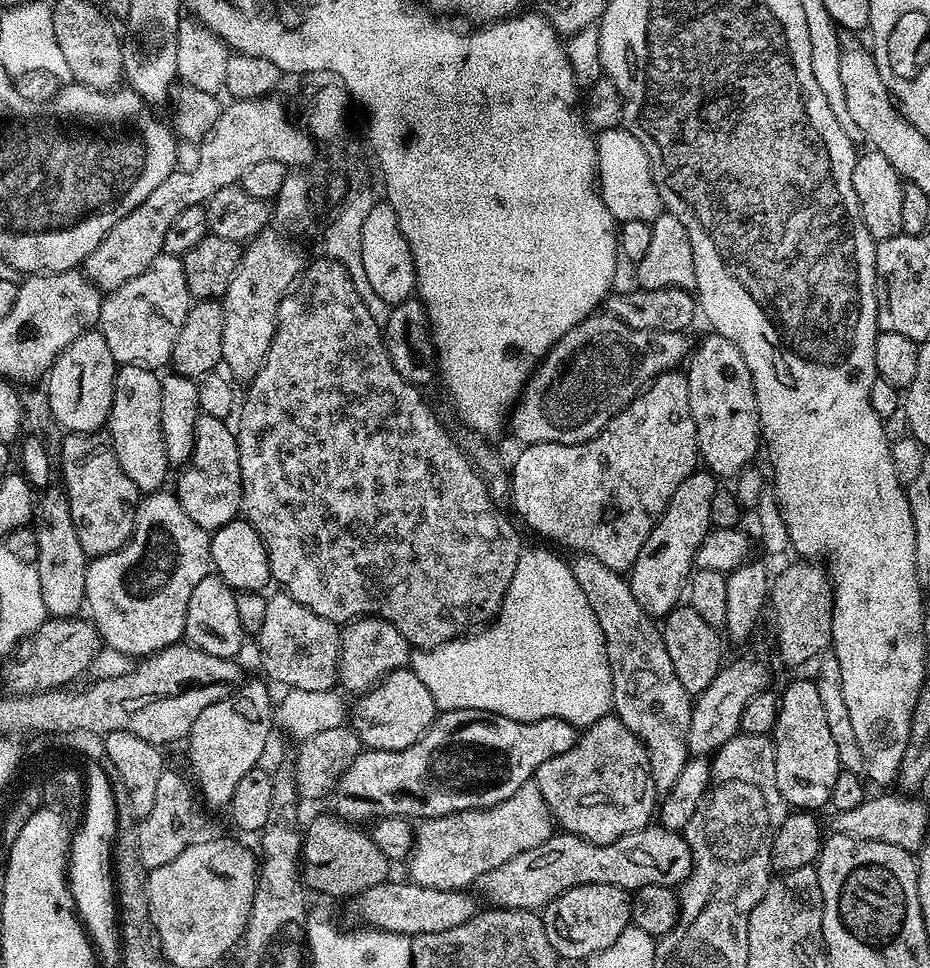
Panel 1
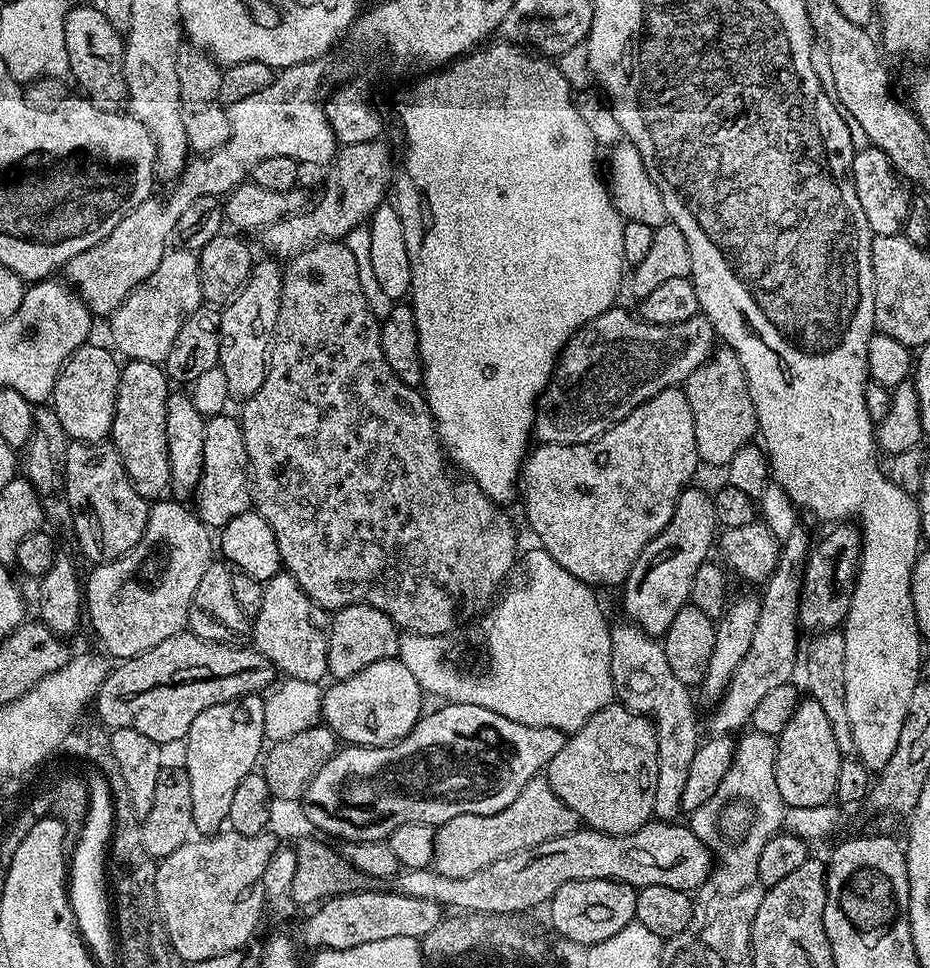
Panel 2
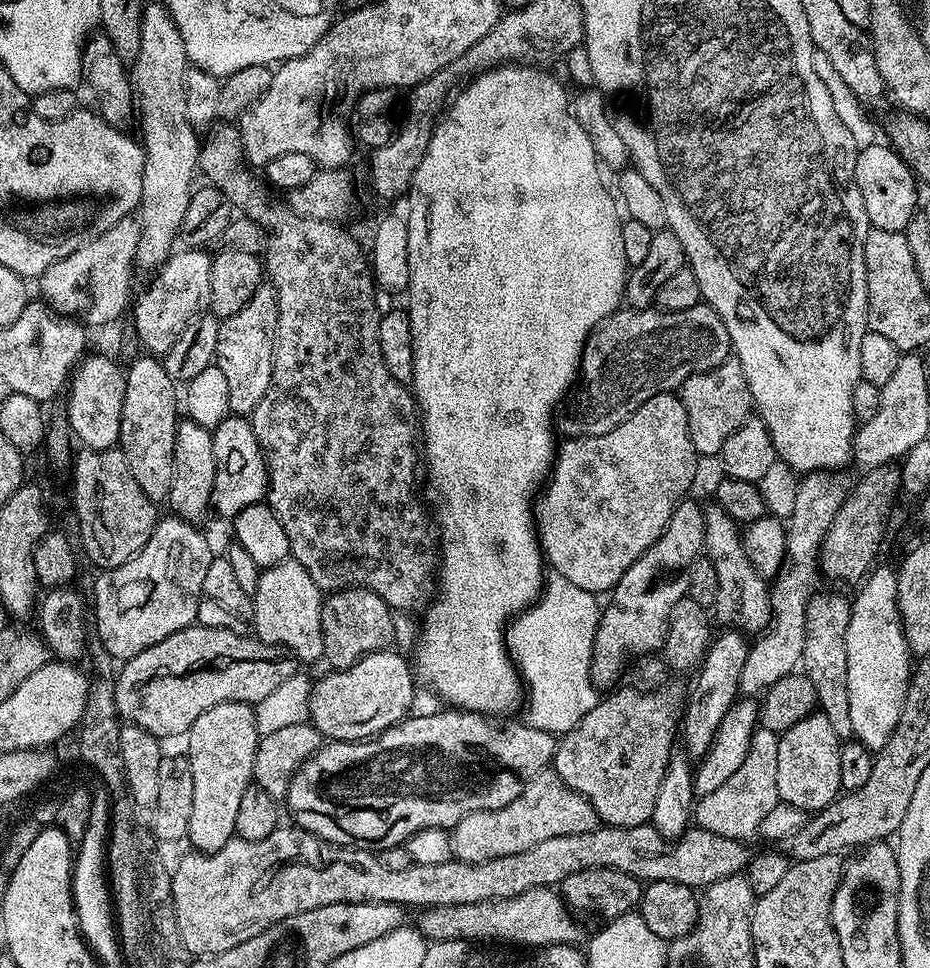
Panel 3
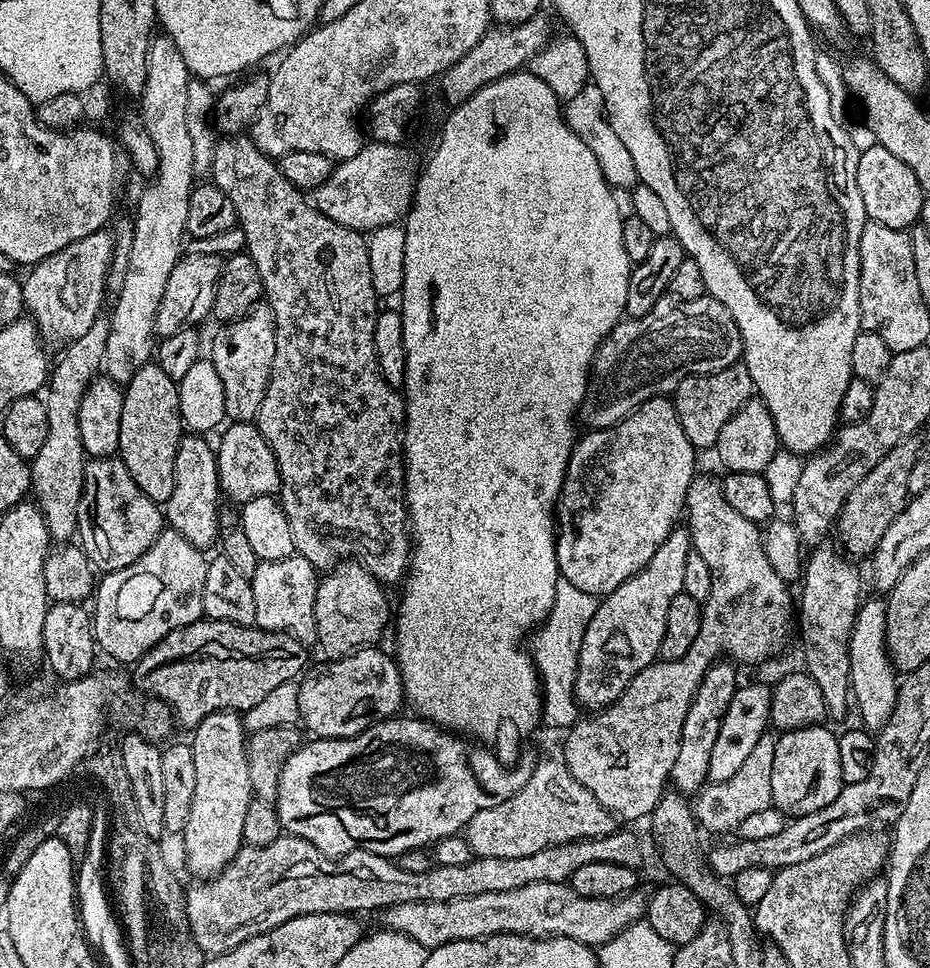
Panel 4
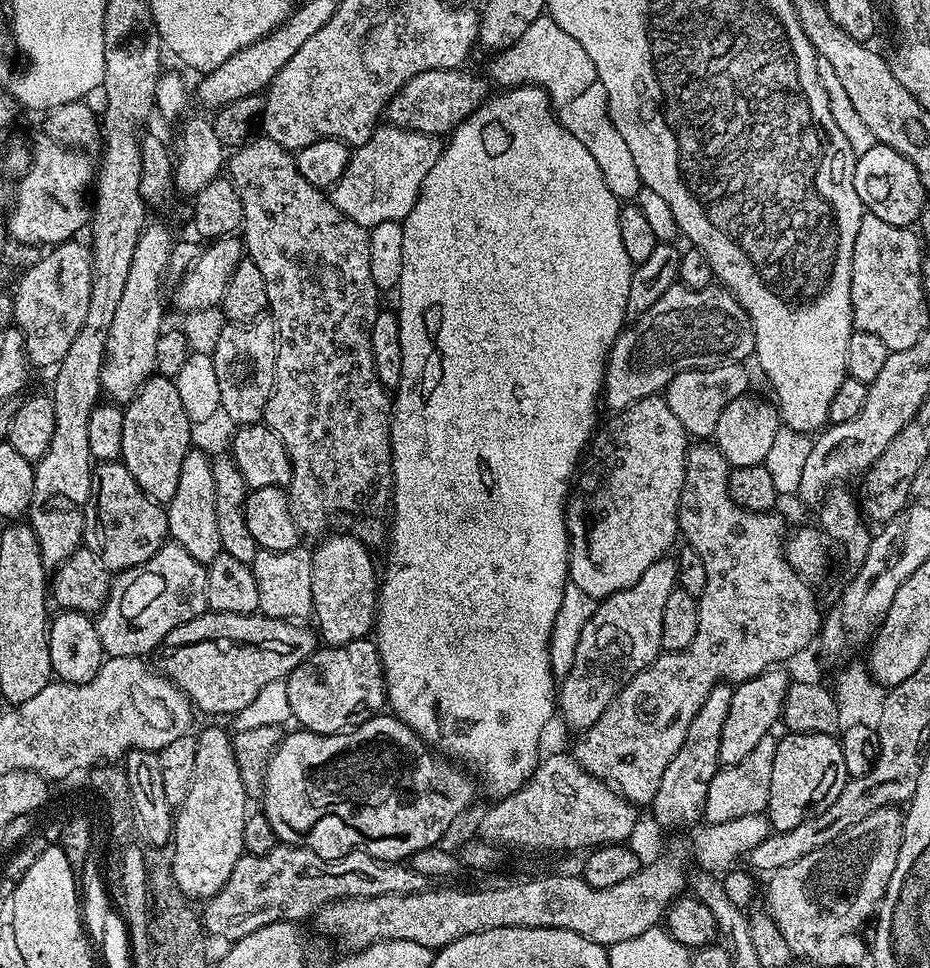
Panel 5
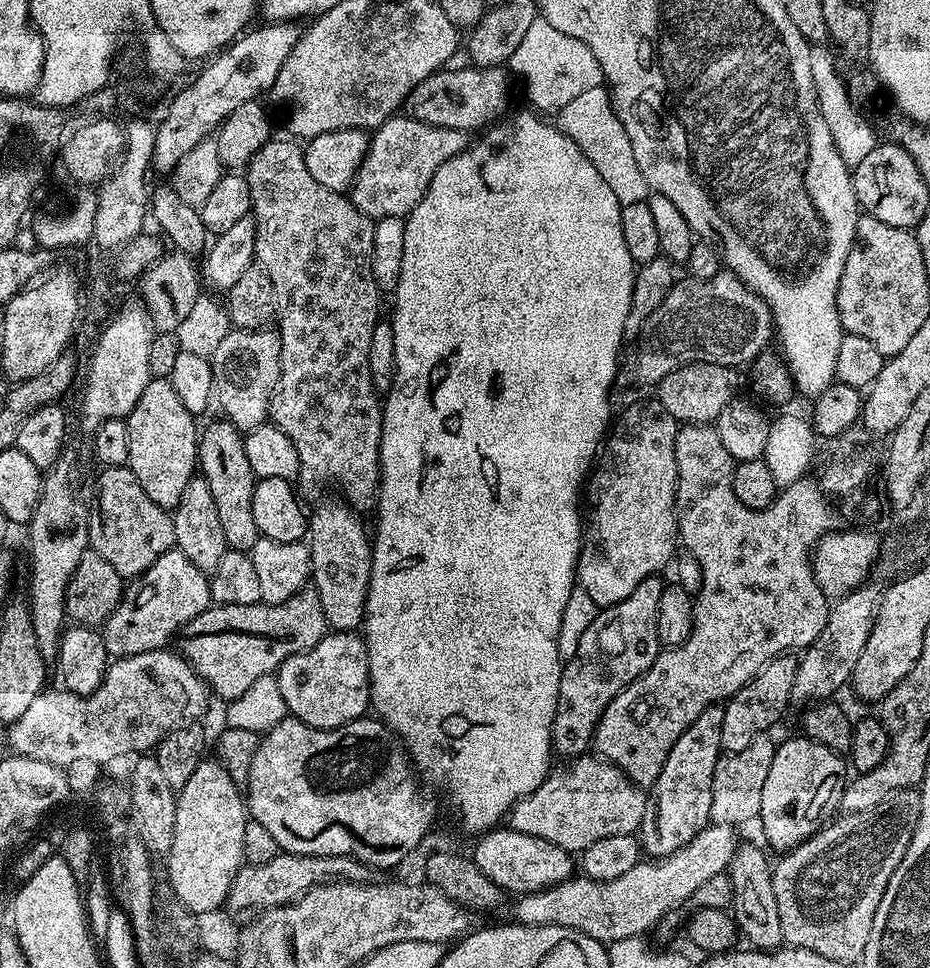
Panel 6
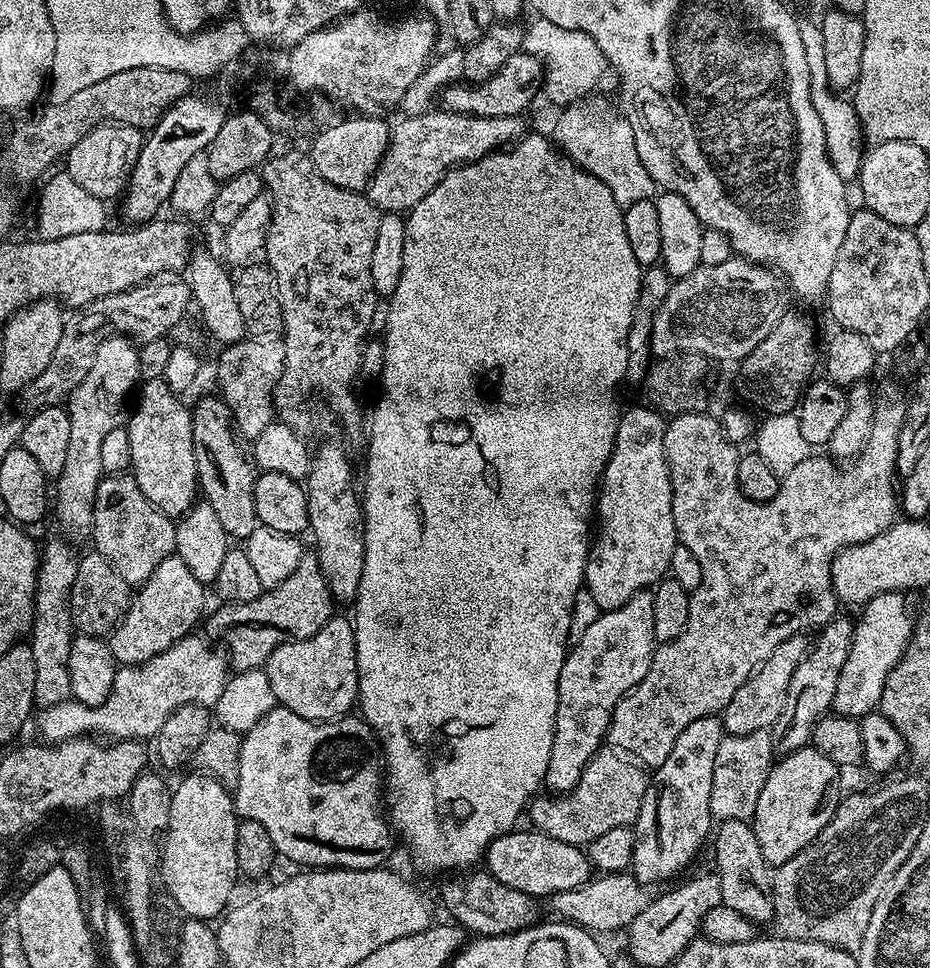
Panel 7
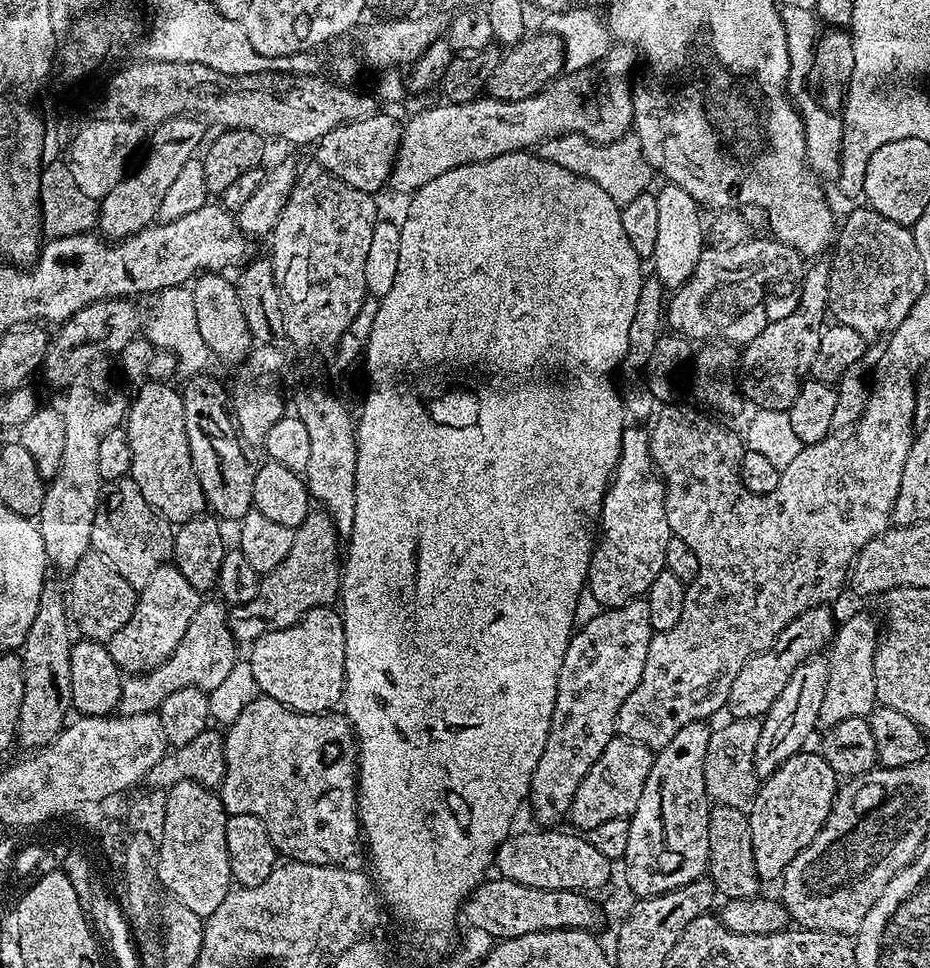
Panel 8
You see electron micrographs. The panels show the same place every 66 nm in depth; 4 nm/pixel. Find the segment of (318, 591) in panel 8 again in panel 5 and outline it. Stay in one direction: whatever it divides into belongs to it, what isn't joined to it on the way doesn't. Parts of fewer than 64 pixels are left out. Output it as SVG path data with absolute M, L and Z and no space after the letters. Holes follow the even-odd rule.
M206 610L202 614L198 614L198 618L190 618L190 622L182 622L182 626L174 626L174 630L170 630L170 634L166 634L164 644L173 650L202 642L216 644L223 642L228 646L249 644L256 647L275 647L280 643L288 643L295 647L301 657L308 658L317 649L318 636L311 627L308 629L303 628L304 626L303 623L295 620L270 618L261 611L250 614L226 614L225 612Z

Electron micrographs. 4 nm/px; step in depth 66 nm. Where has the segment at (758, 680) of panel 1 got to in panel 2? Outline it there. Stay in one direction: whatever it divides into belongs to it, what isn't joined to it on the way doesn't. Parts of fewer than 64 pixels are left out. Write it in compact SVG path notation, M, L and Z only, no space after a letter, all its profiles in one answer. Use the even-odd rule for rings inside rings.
M797 526L794 534L782 542L776 557L776 568L772 577L763 585L758 626L754 626L754 639L750 642L750 651L742 658L742 666L734 670L734 676L726 686L724 696L715 705L712 717L708 720L709 733L712 736L732 736L749 727L755 707L769 690L789 683L793 679L792 671L797 671L796 632L800 619L800 591L804 581L804 563L808 560L810 540L804 528Z

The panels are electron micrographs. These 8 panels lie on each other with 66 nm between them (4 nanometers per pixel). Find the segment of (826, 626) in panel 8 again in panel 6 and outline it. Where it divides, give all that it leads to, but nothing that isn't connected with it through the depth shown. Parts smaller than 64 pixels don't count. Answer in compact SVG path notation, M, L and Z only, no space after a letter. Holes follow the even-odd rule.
M785 654L769 662L760 673L742 690L729 696L723 705L724 717L720 727L720 747L725 753L746 750L750 742L765 735L780 720L780 715L787 710L792 700L792 687L796 677L797 657Z

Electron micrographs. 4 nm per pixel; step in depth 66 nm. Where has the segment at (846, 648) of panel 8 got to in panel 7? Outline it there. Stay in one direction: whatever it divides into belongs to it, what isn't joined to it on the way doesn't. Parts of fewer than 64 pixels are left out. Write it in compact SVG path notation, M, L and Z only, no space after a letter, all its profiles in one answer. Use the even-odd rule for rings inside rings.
M887 592L870 598L870 602L863 605L861 612L864 613L854 624L846 666L842 666L842 674L838 676L838 690L832 703L835 715L859 718L879 709L888 676L896 669L896 663L904 658L912 640L914 608L912 612L908 598L902 592Z

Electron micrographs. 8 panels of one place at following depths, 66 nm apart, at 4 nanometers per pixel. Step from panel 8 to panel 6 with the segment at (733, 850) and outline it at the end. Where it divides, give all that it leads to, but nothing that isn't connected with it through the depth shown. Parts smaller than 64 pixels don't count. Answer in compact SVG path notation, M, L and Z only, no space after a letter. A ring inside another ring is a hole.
M741 843L728 864L727 873L732 883L732 904L736 911L734 919L738 925L739 935L743 939L745 936L752 943L749 945L753 949L775 950L785 943L785 938L782 934L782 922L778 918L778 901L774 899L773 865L770 860L768 864L769 853L761 848Z

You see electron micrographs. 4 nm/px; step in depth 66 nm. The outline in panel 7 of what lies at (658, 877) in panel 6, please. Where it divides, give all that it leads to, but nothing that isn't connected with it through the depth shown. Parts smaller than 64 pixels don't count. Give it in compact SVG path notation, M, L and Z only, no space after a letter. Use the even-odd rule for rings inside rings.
M600 874L583 884L580 888L559 892L551 897L550 904L556 912L560 912L561 921L587 928L593 934L600 932L616 932L627 929L648 907L650 903L649 889L637 882L631 874Z

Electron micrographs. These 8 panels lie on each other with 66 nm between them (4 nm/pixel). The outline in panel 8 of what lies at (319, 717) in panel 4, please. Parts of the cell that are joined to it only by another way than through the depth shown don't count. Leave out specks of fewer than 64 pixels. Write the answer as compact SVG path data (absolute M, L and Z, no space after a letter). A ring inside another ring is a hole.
M335 607L312 608L289 628L272 628L251 647L250 663L259 691L296 712L328 714L344 694L346 634L344 617Z

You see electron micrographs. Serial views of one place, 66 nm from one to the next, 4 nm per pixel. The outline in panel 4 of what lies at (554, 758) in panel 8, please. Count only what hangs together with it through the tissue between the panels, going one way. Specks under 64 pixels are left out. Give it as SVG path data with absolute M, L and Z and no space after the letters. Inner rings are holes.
M677 526L672 533L658 546L654 558L638 570L622 586L618 586L611 594L603 597L594 610L594 618L590 618L590 626L586 626L586 634L582 638L582 646L578 654L576 667L576 702L581 709L599 710L614 703L626 690L626 686L646 666L650 666L660 655L662 634L666 634L666 613L670 611L670 602L678 593L684 590L682 578L686 571L686 558L692 552L692 539L687 527Z

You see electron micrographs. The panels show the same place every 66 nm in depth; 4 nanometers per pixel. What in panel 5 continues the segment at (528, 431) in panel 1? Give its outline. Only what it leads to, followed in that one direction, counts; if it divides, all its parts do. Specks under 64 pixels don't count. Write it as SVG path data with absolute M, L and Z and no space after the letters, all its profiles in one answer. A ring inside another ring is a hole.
M680 282L672 284L664 299L654 302L654 306L650 306L650 310L646 310L646 314L638 317L633 324L636 325L633 328L625 327L613 342L612 349L608 352L608 361L604 364L602 400L612 407L613 413L629 408L642 398L663 393L673 378L691 368L711 370L717 366L747 361L747 356L749 359L753 355L756 346L748 313L735 296L723 286L692 289Z

